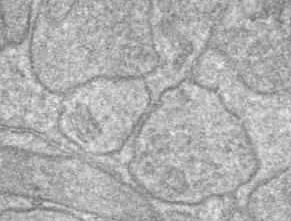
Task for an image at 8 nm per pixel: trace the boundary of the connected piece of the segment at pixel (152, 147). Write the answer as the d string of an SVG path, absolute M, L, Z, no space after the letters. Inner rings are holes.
M191 77L181 81L178 85L166 89L160 96L155 108L143 123L135 141L135 156L130 163L130 171L136 180L144 186L154 197L168 202L199 203L211 195L223 196L232 194L237 187L247 182L257 169L258 161L252 144L245 132L240 119L229 112L222 103L220 96L213 90L197 84Z

